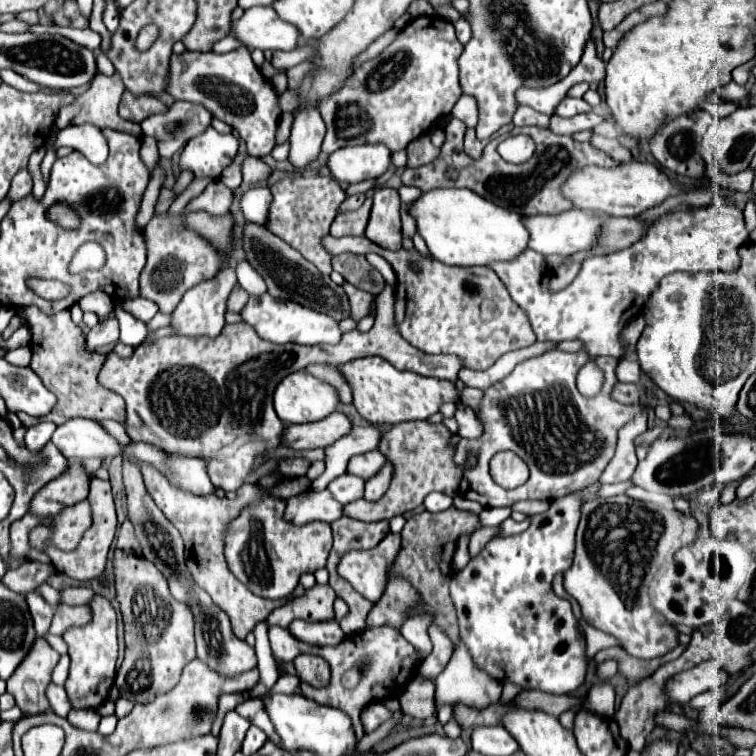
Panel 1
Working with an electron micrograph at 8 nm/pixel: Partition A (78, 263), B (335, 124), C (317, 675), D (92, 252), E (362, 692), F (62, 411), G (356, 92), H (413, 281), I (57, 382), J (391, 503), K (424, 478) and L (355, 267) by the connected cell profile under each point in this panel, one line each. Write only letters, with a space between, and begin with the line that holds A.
A D
B G
C
E
F I
H
J K
L

